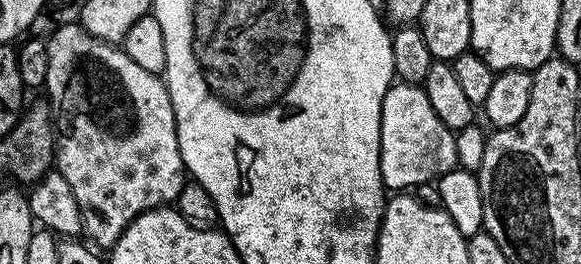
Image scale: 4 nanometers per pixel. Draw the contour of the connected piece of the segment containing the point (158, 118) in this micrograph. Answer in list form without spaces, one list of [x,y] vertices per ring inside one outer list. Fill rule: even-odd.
[[[78,24],[56,25],[46,43],[49,72],[45,91],[55,113],[53,130],[57,135],[53,142],[53,166],[69,180],[69,188],[73,188],[86,237],[96,247],[110,248],[134,218],[147,210],[167,208],[179,201],[185,167],[167,84],[160,75],[133,64],[118,45],[95,38]]]

